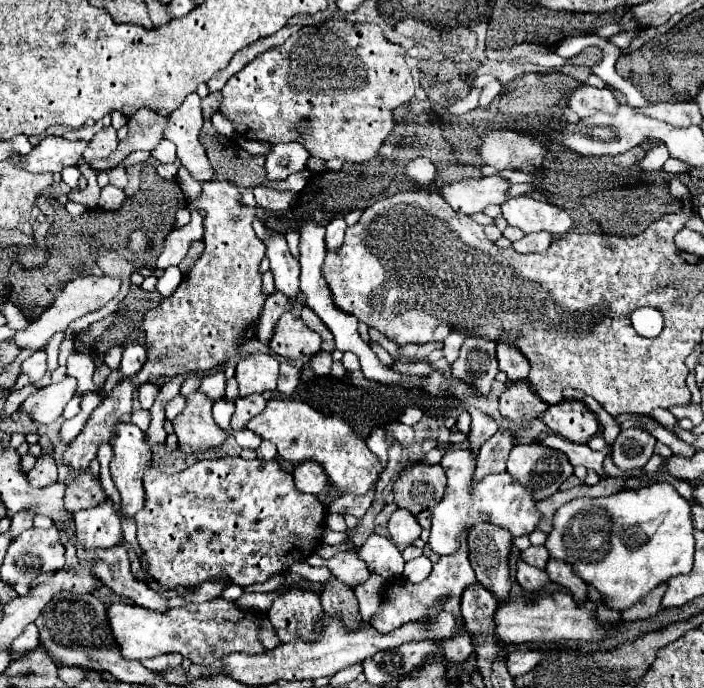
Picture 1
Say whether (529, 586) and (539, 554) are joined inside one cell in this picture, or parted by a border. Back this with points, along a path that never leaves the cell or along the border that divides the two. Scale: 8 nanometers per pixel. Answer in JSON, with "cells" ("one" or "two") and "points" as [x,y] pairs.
{"cells":"two","points":[[520,557],[523,557],[523,560],[525,560],[527,564],[537,567],[539,568],[539,570],[545,569]]}

